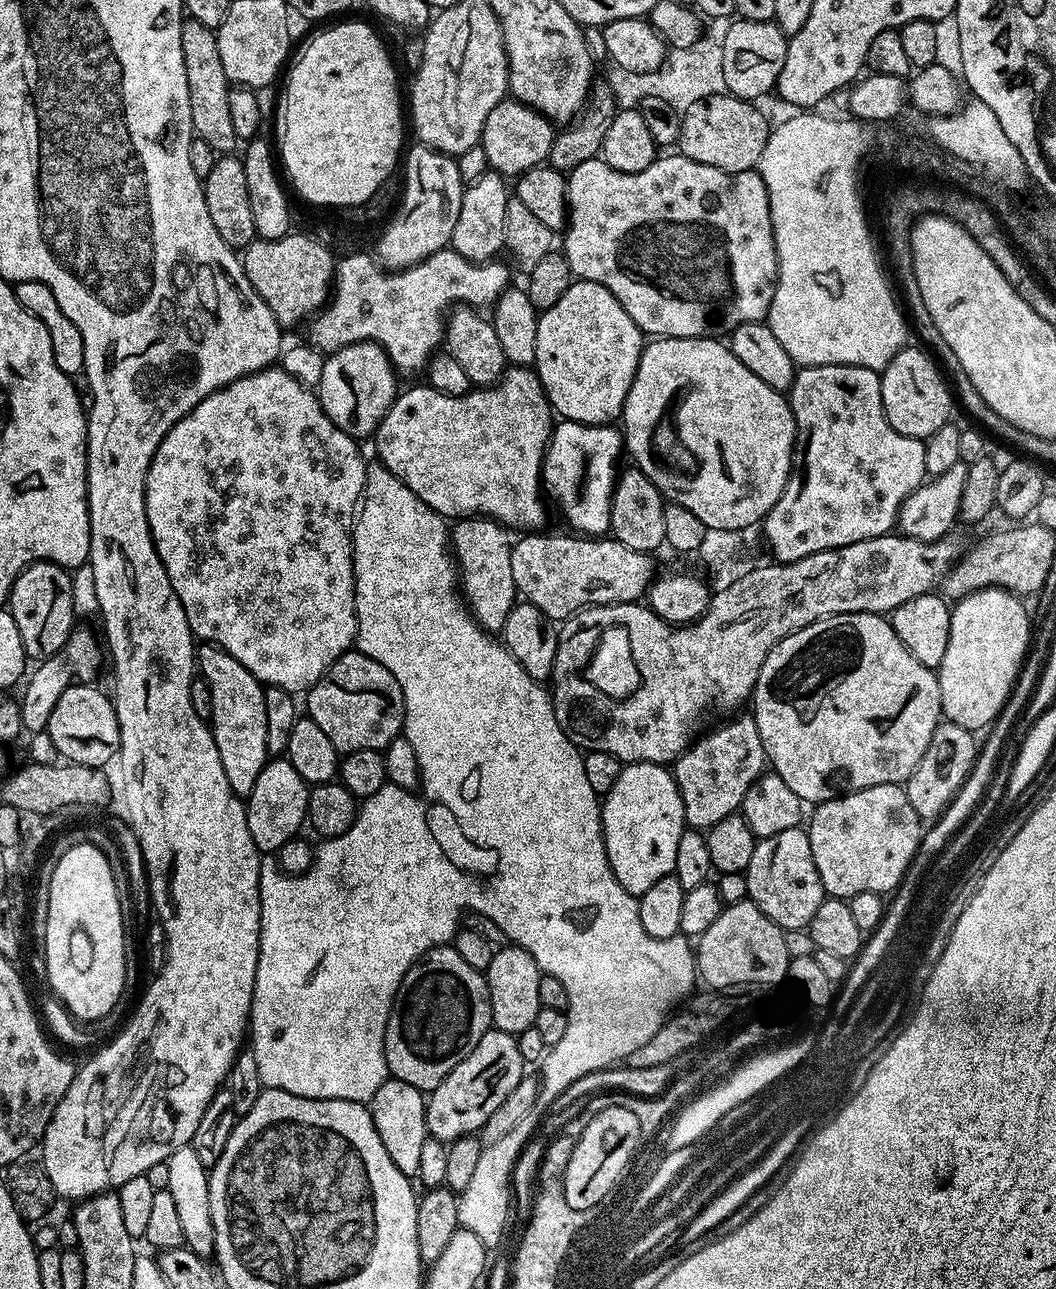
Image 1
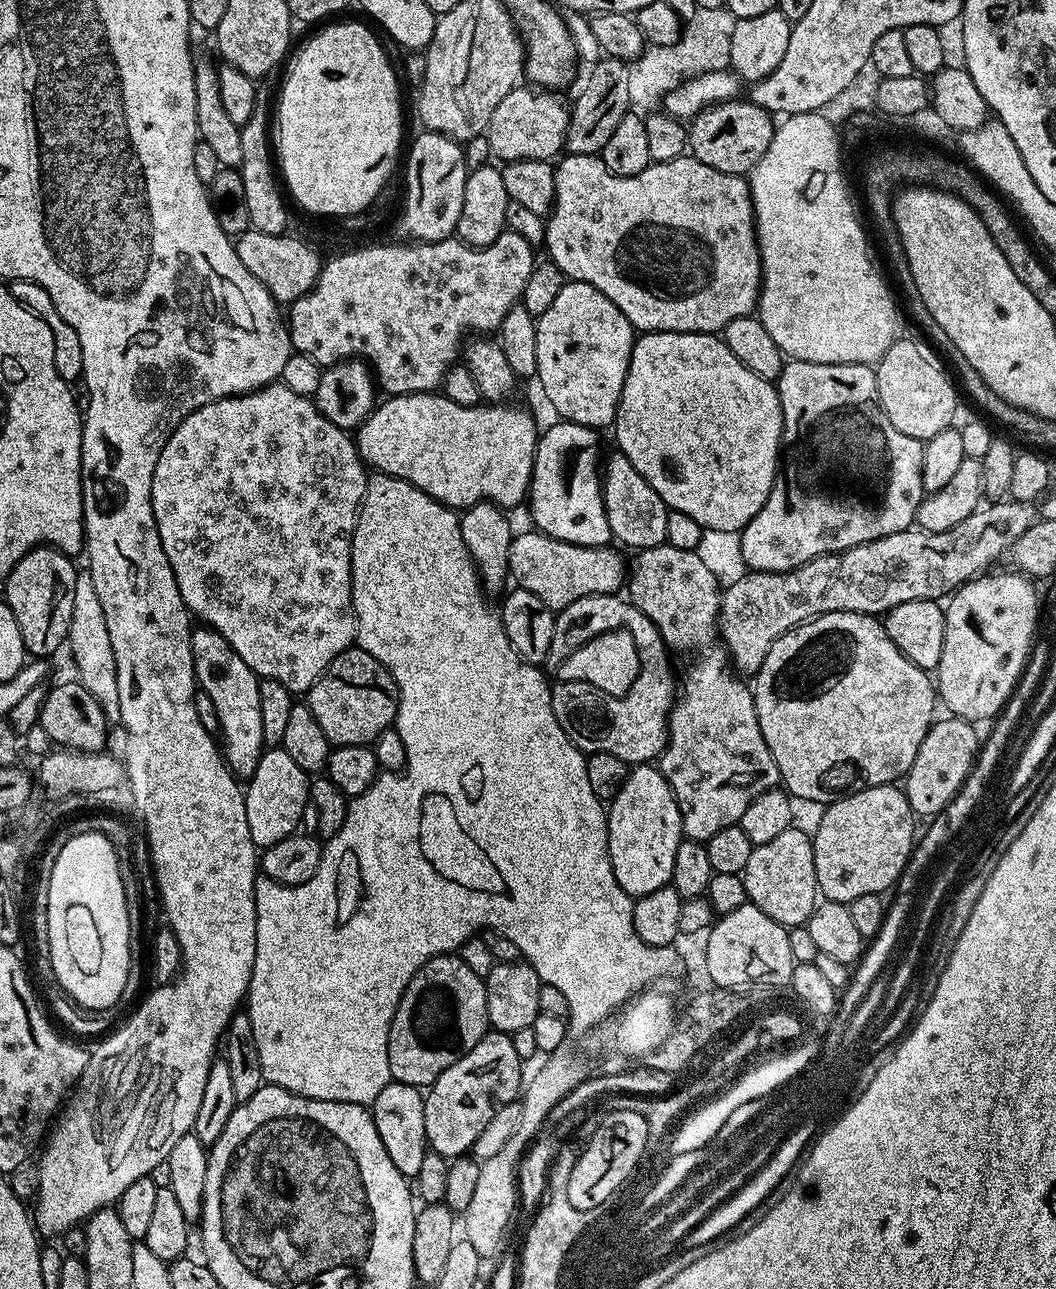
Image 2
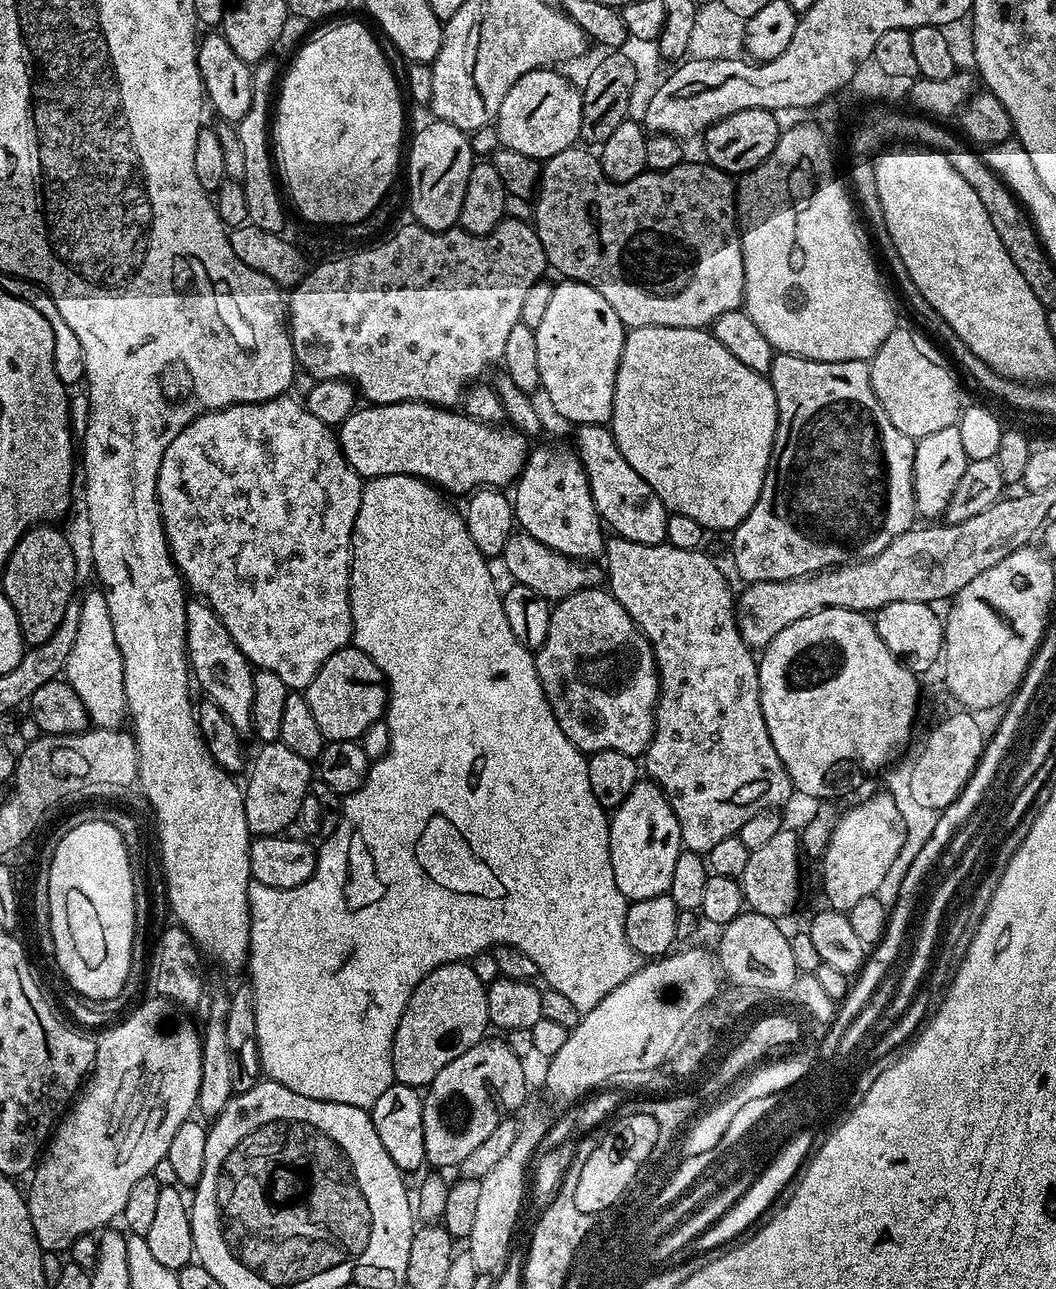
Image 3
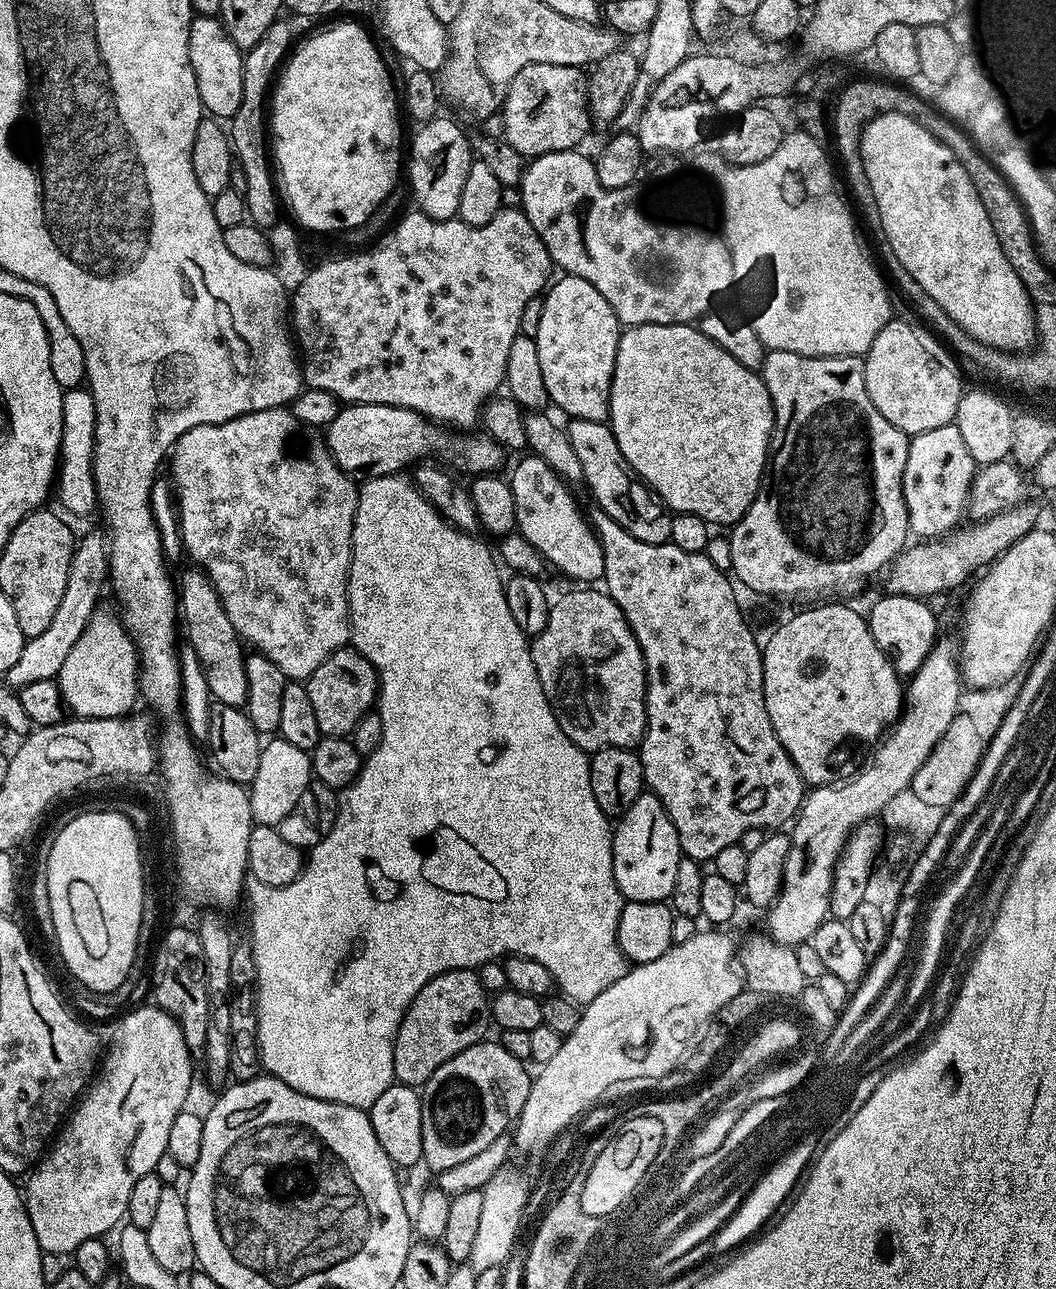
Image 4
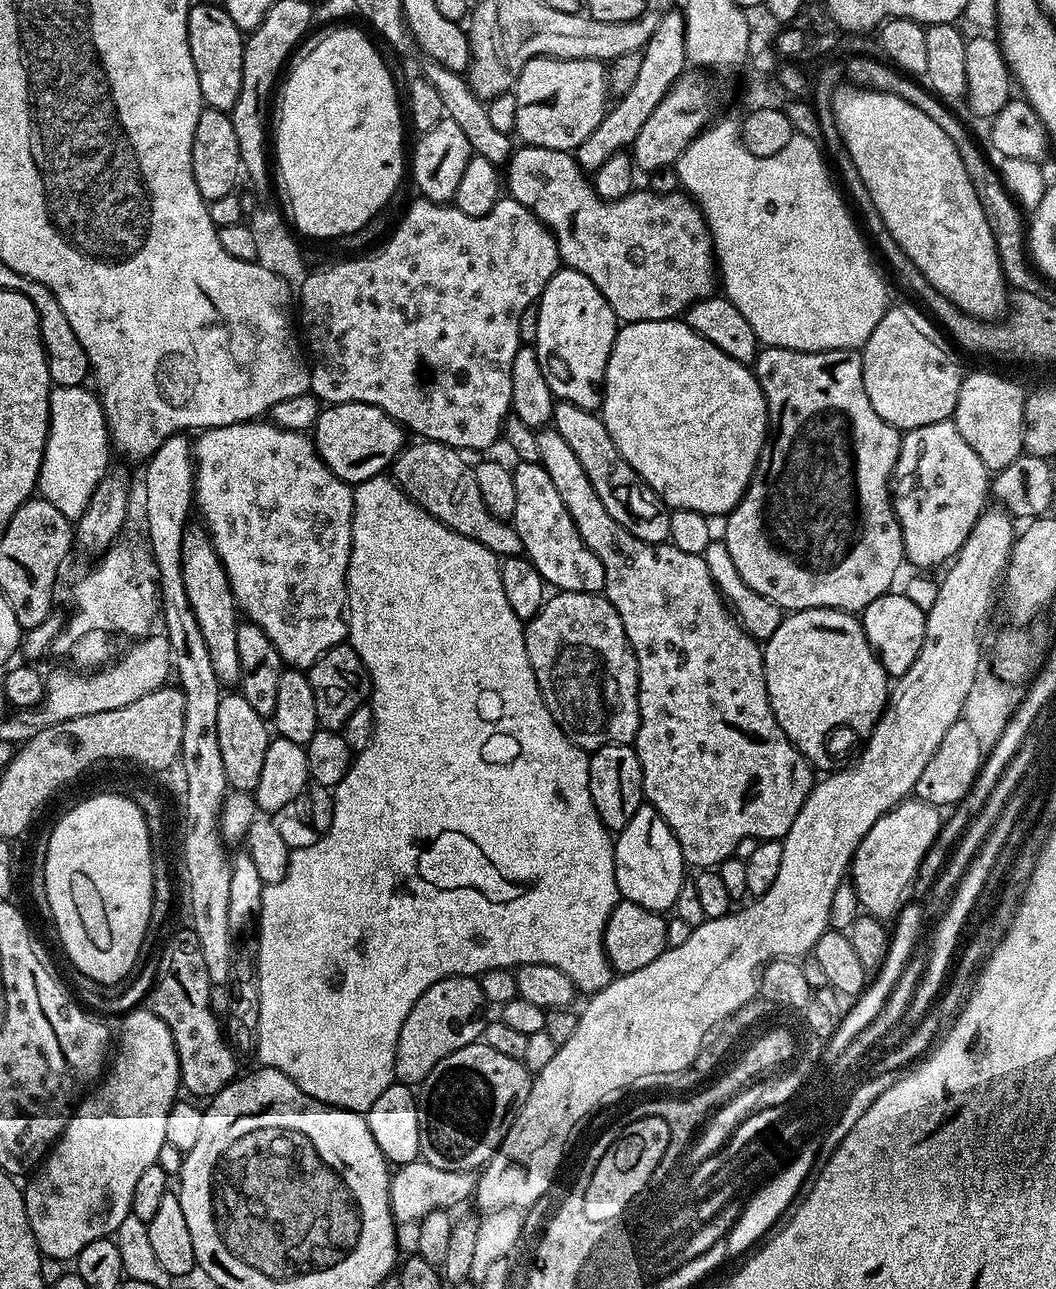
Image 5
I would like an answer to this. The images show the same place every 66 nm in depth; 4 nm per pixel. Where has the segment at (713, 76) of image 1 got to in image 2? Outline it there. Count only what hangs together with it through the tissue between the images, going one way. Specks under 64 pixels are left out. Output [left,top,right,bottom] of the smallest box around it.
[629,7,736,117]

